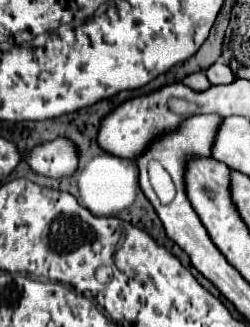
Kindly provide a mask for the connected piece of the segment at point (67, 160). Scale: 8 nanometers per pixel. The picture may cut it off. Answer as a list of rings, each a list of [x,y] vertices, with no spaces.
[[[57,136],[55,140],[35,146],[27,154],[27,162],[33,172],[45,178],[61,180],[73,176],[79,168],[77,144],[65,136]]]

